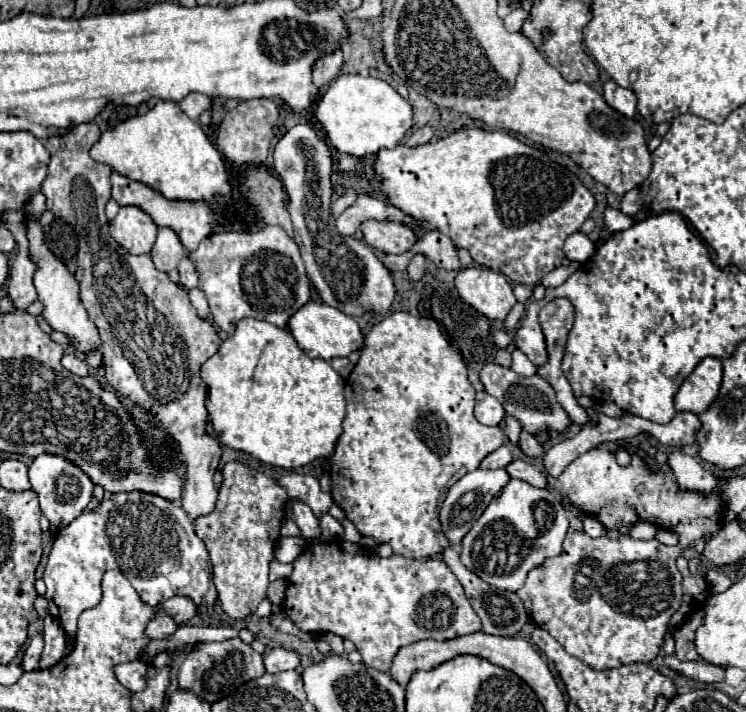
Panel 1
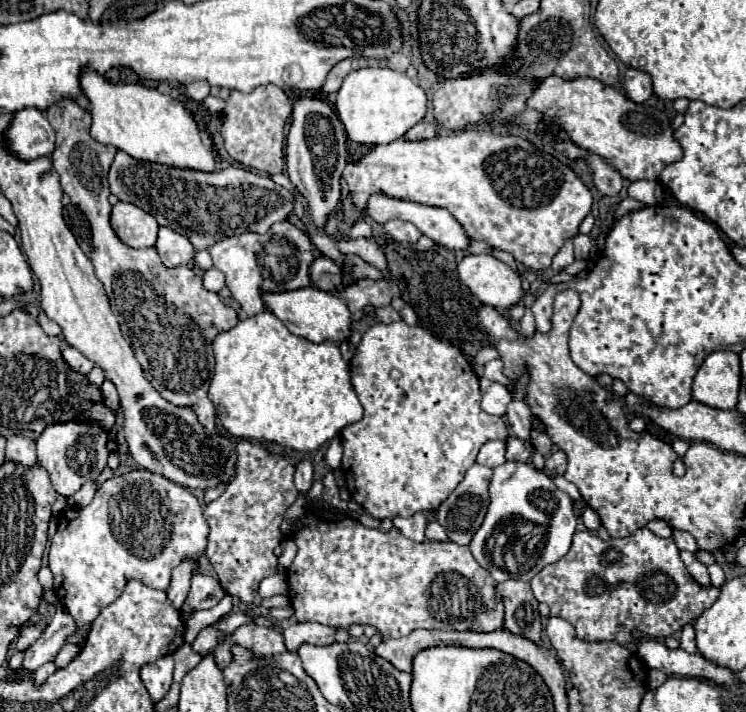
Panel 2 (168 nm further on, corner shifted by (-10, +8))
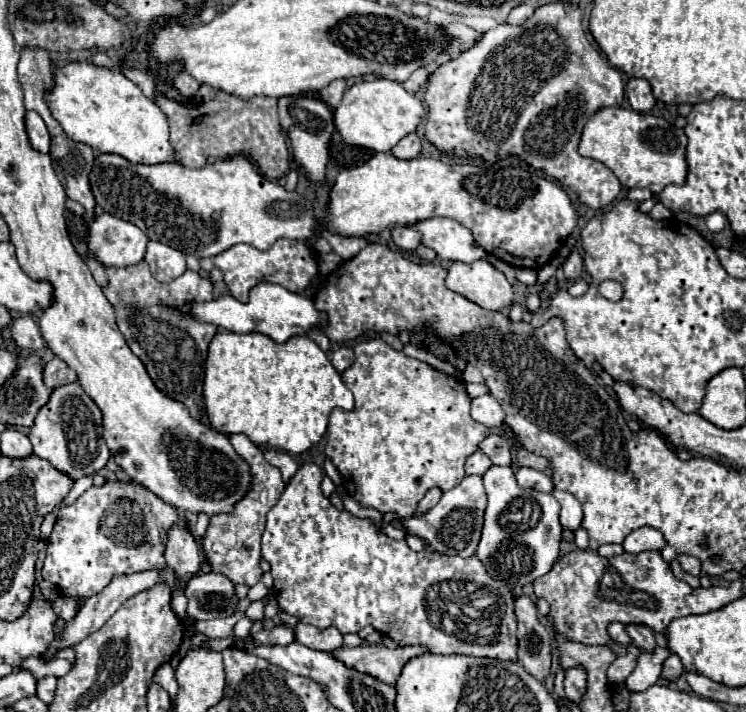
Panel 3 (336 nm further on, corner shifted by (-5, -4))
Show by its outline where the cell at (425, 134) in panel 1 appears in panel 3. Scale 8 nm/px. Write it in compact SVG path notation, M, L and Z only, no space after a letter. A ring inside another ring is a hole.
M412 132L408 136L404 136L394 148L392 148L392 154L400 160L412 160L420 154L420 138Z

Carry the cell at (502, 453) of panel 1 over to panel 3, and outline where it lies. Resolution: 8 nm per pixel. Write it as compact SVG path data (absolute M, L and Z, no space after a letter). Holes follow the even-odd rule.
M474 452L466 458L466 474L478 474L482 476L486 472L486 468L490 468L490 458L482 456L482 452Z

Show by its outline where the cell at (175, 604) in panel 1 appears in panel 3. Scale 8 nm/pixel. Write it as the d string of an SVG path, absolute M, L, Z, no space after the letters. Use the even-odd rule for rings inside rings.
M220 572L194 576L184 592L188 598L188 616L196 620L226 618L232 616L238 606L234 584Z

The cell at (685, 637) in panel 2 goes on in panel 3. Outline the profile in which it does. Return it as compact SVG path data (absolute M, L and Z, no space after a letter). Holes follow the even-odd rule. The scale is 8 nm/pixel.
M670 654L670 656L666 658L666 662L664 662L662 678L666 678L668 682L676 682L676 678L678 678L682 672L684 672L684 668L682 668L682 662L678 660L678 656Z

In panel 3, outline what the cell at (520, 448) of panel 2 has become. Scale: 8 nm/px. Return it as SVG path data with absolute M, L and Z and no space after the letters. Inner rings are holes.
M490 434L490 436L486 436L482 442L480 442L480 452L484 452L494 464L506 464L506 466L510 466L510 462L512 462L512 458L510 458L510 446L508 446L508 442L502 438L502 436L498 436L498 434Z

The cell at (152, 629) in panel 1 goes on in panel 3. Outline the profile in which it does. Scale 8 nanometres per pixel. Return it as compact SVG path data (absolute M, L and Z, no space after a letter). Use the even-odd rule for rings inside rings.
M180 524L168 528L168 540L164 550L170 568L178 568L180 576L192 576L200 566L200 546L196 544L192 532Z

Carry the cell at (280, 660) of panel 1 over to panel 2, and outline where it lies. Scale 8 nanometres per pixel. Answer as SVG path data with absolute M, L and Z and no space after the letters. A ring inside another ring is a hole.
M305 622L305 624L291 624L289 628L283 630L283 638L285 638L285 646L287 652L297 654L297 650L303 644L311 644L311 646L329 646L335 642L335 628L331 626L323 626L323 624L315 624L315 622Z

